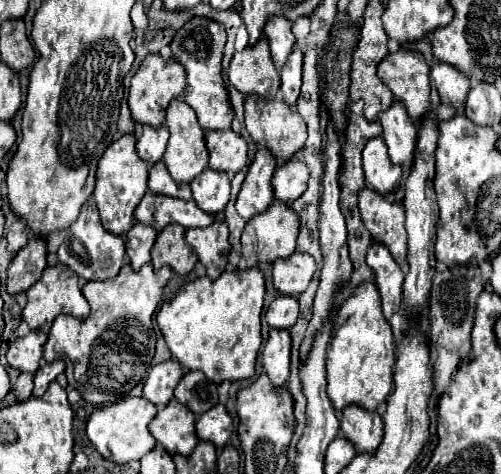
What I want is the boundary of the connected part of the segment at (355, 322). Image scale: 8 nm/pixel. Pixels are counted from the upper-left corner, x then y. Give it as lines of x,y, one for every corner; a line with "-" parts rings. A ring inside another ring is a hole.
363,282
343,302
333,320
333,336
327,348
327,394
335,410
349,404
375,410
383,400
387,400
393,388
393,364
395,340
391,326
381,312
377,286
375,282

